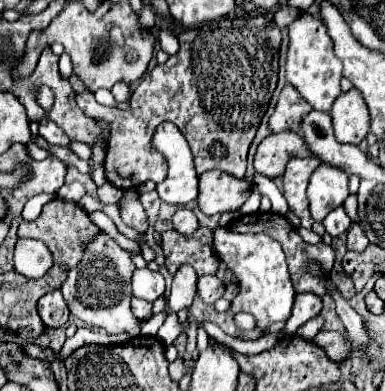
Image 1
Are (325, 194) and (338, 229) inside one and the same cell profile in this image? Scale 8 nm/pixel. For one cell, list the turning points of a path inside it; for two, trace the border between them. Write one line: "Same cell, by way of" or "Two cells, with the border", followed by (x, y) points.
Two cells, with the border (322, 224), (324, 222), (324, 219), (326, 218), (326, 215), (328, 215), (330, 211), (333, 211), (334, 209), (336, 209), (336, 207), (343, 206)

